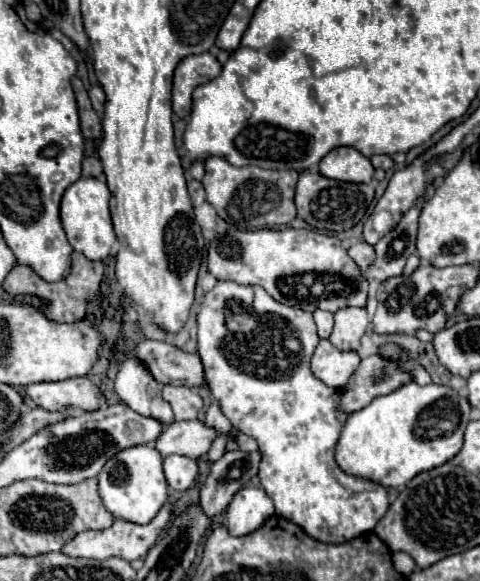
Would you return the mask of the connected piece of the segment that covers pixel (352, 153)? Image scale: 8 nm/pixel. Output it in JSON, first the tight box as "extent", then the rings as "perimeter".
{"extent":[320,147,374,183],"perimeter":[[[336,147],[320,161],[320,173],[346,183],[372,183],[374,167],[370,159],[354,147]]]}

